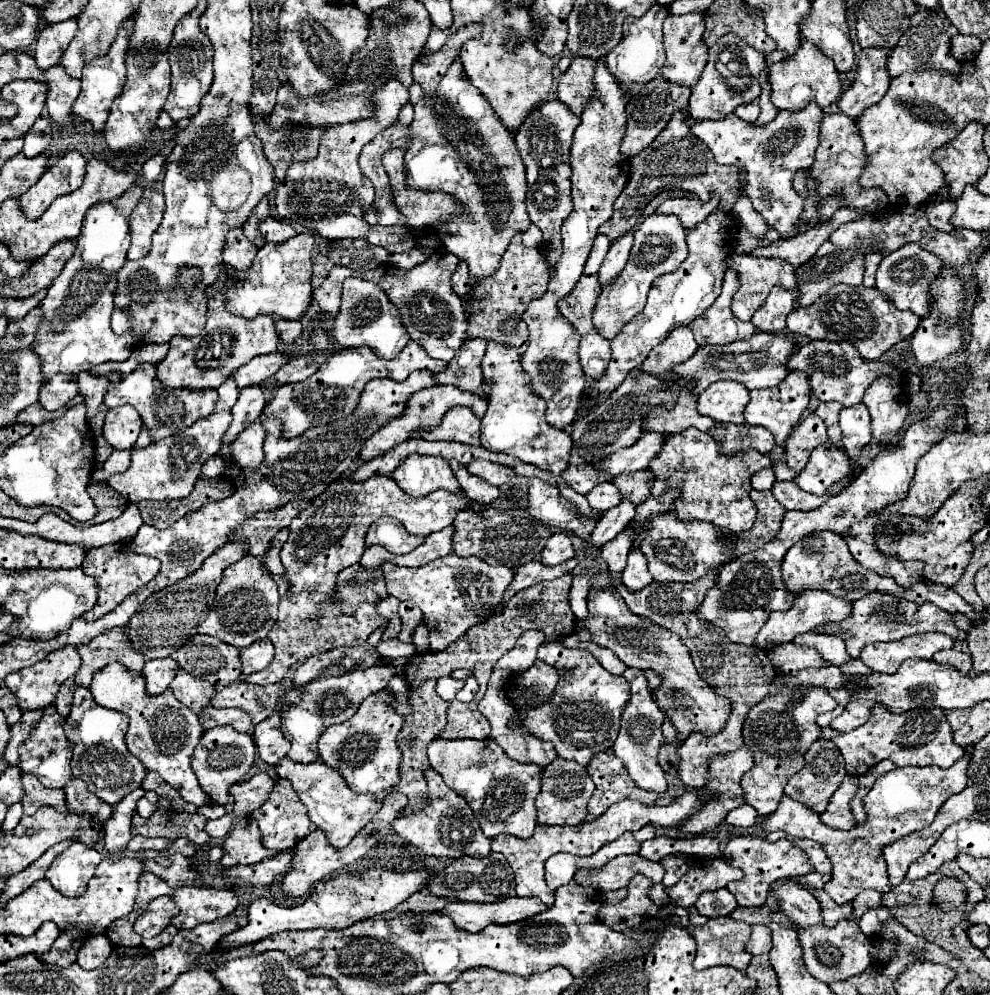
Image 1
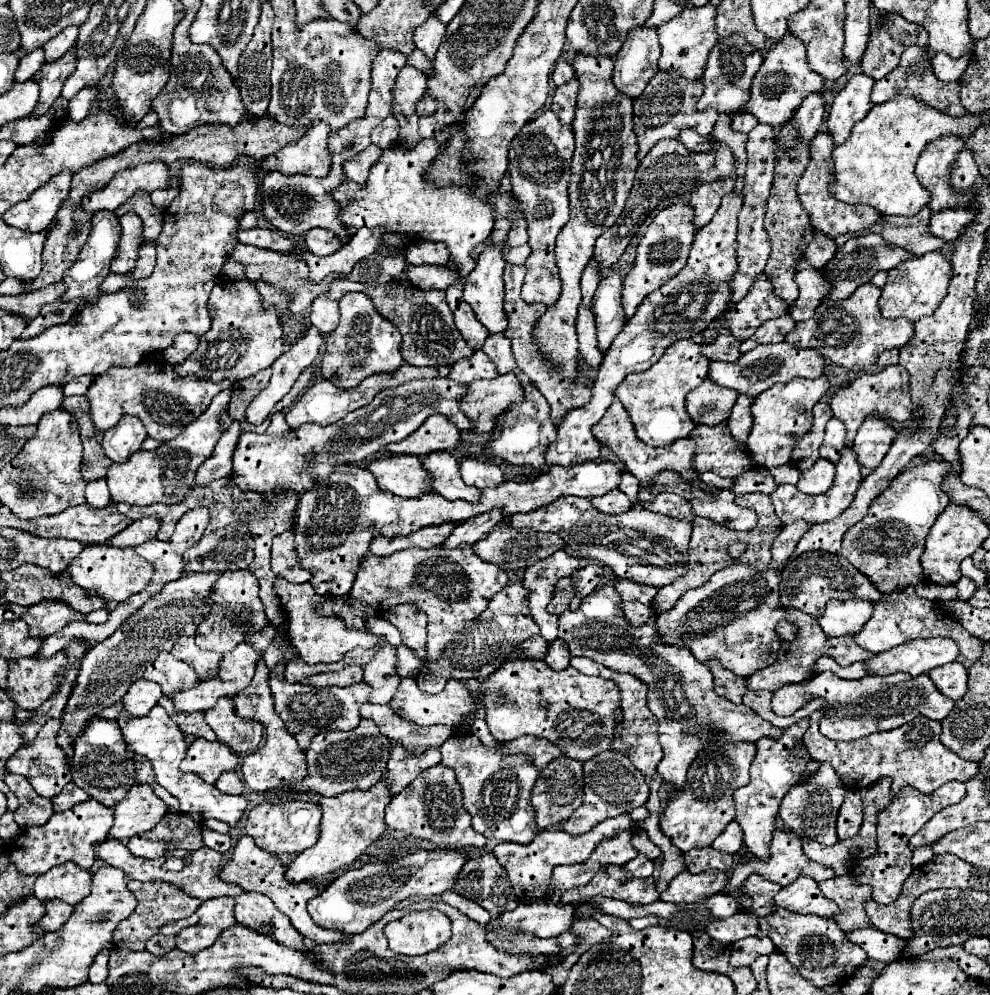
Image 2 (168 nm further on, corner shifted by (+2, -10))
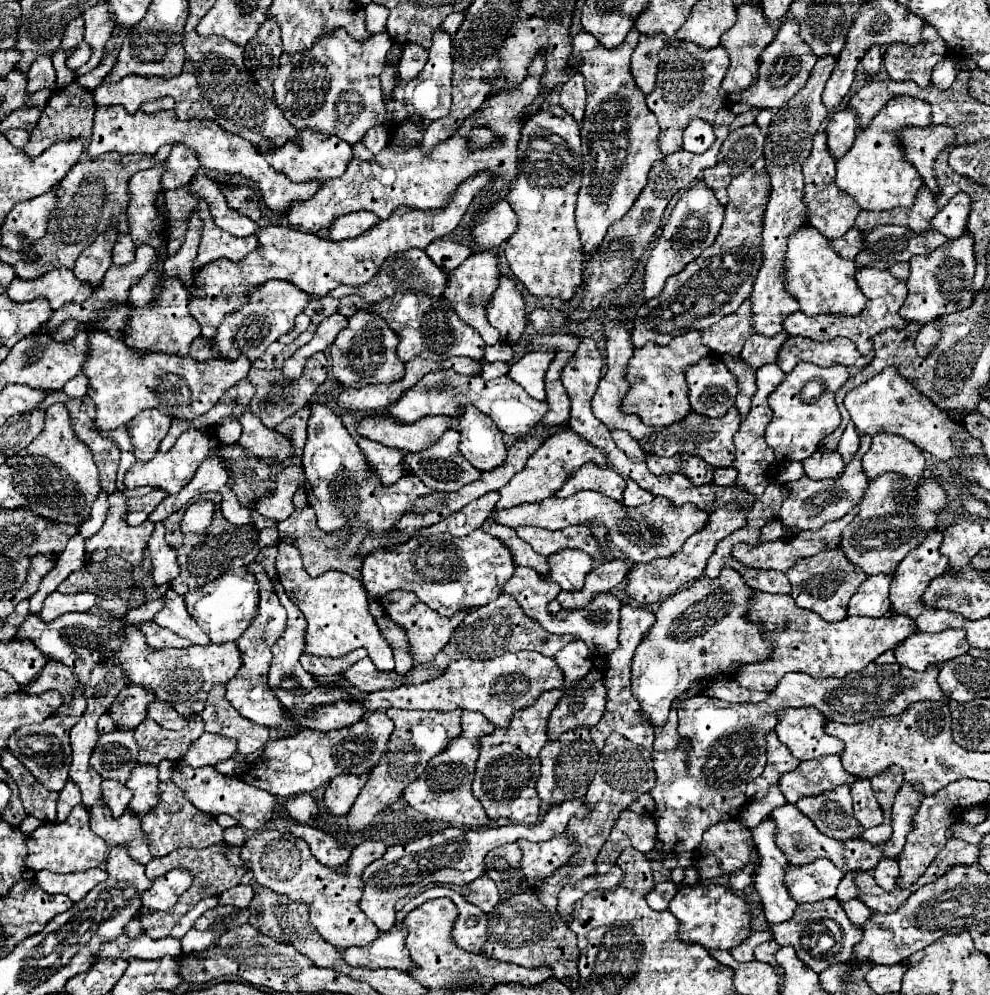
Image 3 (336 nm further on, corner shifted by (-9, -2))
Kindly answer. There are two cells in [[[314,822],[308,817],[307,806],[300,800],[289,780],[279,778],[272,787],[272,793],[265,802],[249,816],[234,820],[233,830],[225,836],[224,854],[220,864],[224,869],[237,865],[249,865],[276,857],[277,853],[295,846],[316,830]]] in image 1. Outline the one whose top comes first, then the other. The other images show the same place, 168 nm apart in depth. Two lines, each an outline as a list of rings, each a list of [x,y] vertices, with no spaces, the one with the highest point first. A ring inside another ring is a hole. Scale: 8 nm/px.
[[[279,778],[272,787],[272,793],[265,799],[265,802],[252,812],[252,817],[258,822],[262,834],[262,844],[269,850],[276,853],[283,852],[288,849],[295,849],[295,846],[316,830],[314,822],[308,817],[307,806],[300,800],[298,794],[292,787],[289,780]]]
[[[252,815],[234,820],[233,830],[225,838],[224,854],[219,860],[224,869],[256,864],[277,856],[276,851],[269,850],[262,844],[260,827]]]

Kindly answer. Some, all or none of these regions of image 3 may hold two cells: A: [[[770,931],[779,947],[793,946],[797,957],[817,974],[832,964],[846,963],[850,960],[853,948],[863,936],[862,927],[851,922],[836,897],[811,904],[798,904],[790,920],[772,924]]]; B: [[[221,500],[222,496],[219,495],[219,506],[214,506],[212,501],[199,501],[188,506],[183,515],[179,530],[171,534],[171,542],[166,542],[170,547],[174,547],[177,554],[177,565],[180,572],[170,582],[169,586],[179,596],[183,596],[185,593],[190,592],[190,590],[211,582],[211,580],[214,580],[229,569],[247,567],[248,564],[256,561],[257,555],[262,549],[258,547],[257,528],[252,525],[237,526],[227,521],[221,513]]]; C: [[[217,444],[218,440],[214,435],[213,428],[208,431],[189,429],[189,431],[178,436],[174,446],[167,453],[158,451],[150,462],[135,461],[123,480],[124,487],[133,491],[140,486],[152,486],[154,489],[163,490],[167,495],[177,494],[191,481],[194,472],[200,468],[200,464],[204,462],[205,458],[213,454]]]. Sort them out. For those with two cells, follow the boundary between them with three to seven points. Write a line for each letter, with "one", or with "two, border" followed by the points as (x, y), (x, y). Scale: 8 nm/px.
A: one
B: two, border (214, 506), (211, 521), (203, 533), (184, 532), (180, 527)
C: one

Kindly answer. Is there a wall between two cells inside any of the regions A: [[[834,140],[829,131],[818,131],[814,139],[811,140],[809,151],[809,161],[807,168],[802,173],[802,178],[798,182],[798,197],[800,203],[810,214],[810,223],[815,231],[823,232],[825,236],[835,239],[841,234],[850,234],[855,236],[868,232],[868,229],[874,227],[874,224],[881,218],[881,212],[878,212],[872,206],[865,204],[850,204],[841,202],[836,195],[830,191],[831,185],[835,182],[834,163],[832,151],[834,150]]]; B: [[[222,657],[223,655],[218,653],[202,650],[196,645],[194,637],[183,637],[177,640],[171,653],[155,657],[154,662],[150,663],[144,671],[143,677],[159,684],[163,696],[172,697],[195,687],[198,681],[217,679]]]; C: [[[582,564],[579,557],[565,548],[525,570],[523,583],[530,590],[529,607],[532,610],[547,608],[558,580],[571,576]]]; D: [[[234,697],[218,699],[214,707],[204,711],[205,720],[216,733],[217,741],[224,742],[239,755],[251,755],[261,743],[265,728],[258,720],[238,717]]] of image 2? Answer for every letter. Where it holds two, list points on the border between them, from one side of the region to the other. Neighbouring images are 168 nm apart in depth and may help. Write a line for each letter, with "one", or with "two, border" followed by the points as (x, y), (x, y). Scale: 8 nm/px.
A: one
B: two, border (171, 652), (175, 657), (182, 659), (193, 669), (194, 675), (198, 680)
C: one
D: one

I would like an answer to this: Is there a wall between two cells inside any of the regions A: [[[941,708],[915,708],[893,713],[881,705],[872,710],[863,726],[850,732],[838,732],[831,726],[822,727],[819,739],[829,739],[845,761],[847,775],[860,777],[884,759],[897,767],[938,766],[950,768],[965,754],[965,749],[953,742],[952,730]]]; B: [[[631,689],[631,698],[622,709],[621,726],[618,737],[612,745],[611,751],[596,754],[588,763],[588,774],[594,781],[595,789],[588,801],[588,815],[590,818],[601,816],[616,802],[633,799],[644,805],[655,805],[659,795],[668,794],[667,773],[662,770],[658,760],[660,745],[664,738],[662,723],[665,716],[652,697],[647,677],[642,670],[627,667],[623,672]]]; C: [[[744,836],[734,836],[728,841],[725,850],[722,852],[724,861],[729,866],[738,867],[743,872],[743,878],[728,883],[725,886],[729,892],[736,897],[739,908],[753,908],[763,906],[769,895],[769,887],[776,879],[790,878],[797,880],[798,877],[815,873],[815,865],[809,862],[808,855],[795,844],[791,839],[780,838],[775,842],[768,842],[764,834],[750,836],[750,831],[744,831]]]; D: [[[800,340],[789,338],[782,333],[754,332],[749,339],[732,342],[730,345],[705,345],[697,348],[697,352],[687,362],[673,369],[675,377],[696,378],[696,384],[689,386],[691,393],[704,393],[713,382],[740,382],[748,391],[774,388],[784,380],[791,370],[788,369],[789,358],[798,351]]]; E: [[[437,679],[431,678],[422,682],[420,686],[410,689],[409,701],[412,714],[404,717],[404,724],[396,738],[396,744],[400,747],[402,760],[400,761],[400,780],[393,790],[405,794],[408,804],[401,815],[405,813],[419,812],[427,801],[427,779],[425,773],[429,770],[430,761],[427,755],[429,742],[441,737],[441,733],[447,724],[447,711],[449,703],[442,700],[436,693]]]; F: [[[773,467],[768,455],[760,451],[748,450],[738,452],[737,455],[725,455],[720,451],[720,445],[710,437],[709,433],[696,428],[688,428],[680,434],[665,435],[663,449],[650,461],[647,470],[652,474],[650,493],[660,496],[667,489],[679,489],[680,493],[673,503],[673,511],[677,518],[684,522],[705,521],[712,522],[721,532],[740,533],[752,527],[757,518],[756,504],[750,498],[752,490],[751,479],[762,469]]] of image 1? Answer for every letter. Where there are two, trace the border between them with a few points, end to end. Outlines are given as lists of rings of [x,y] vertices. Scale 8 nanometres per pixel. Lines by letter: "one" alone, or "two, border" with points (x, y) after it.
A: one
B: two, border (610, 752), (620, 759), (628, 775), (641, 788), (655, 791), (659, 794)
C: one
D: one
E: one
F: one

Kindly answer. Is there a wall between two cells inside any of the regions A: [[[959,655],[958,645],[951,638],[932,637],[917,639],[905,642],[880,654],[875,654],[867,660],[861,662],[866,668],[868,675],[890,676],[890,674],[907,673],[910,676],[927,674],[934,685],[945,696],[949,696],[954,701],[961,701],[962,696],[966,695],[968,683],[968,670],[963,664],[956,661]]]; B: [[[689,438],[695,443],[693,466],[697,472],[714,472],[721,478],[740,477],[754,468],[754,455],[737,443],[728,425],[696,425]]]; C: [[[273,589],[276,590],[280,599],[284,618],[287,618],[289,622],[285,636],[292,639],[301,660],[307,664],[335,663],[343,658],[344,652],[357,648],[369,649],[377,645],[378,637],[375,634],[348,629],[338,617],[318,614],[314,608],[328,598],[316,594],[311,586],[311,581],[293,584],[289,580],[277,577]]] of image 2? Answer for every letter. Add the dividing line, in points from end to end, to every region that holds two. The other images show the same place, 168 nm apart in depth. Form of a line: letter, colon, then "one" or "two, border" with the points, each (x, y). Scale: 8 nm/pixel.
A: two, border (955, 661), (933, 667), (926, 673)
B: one
C: one

